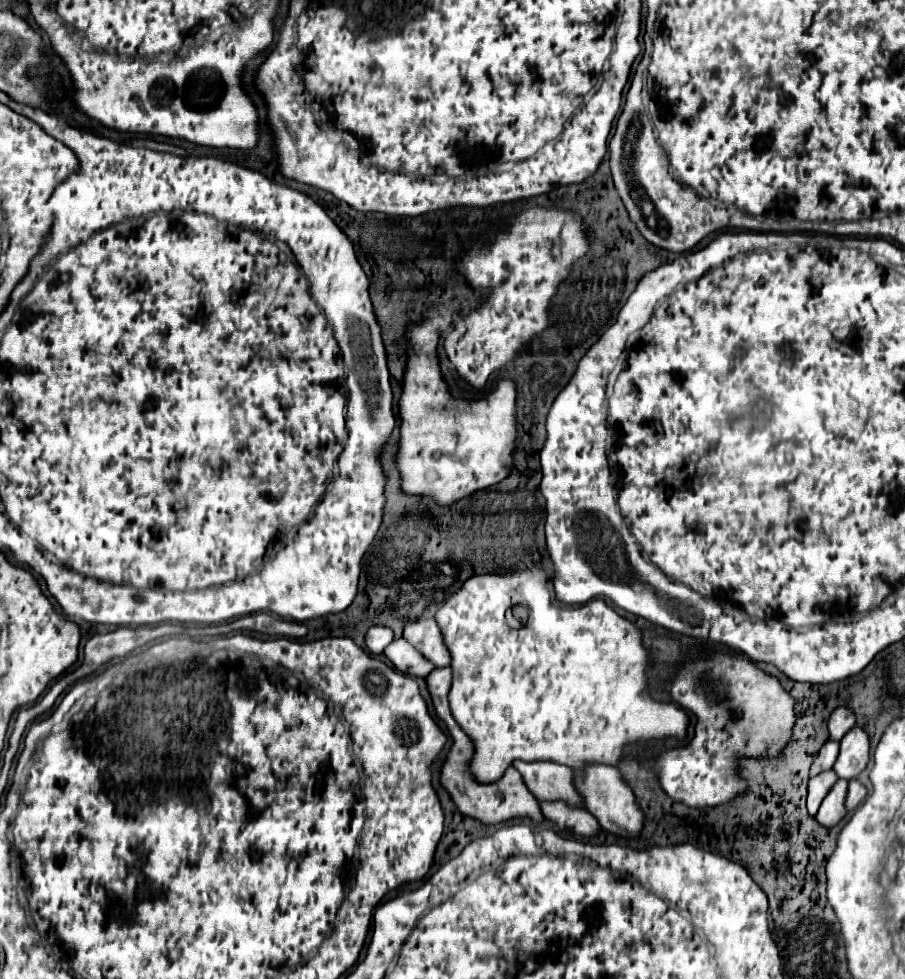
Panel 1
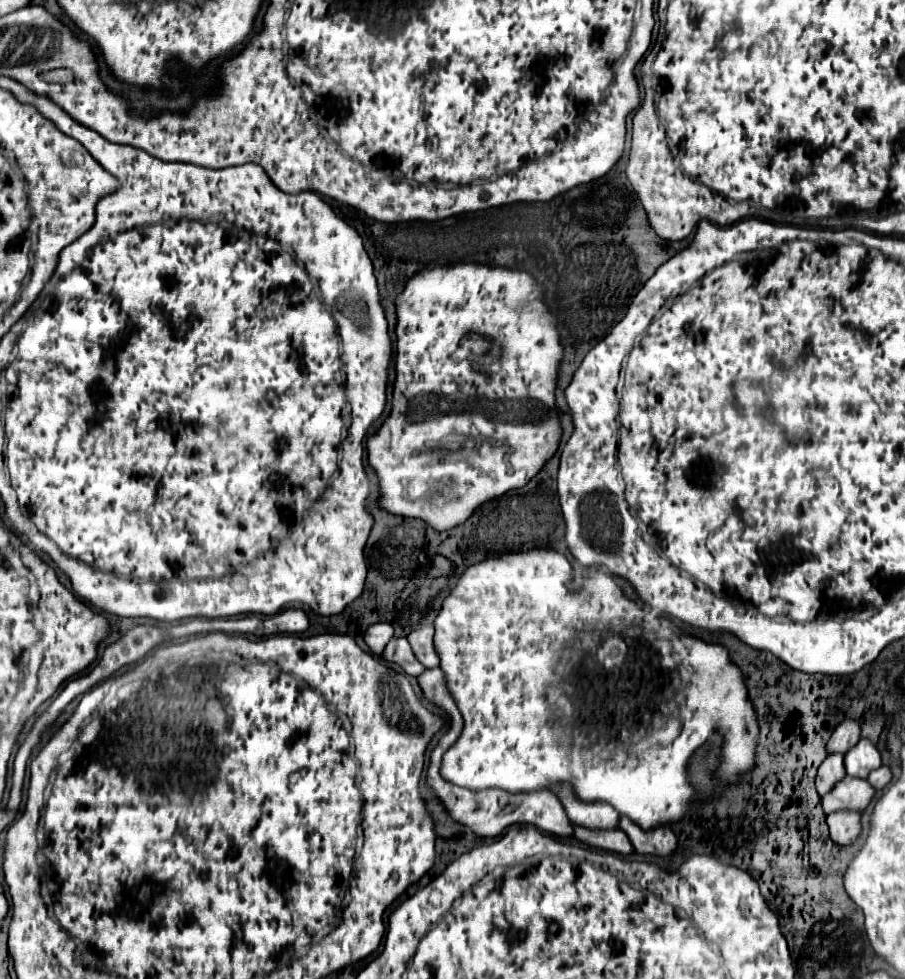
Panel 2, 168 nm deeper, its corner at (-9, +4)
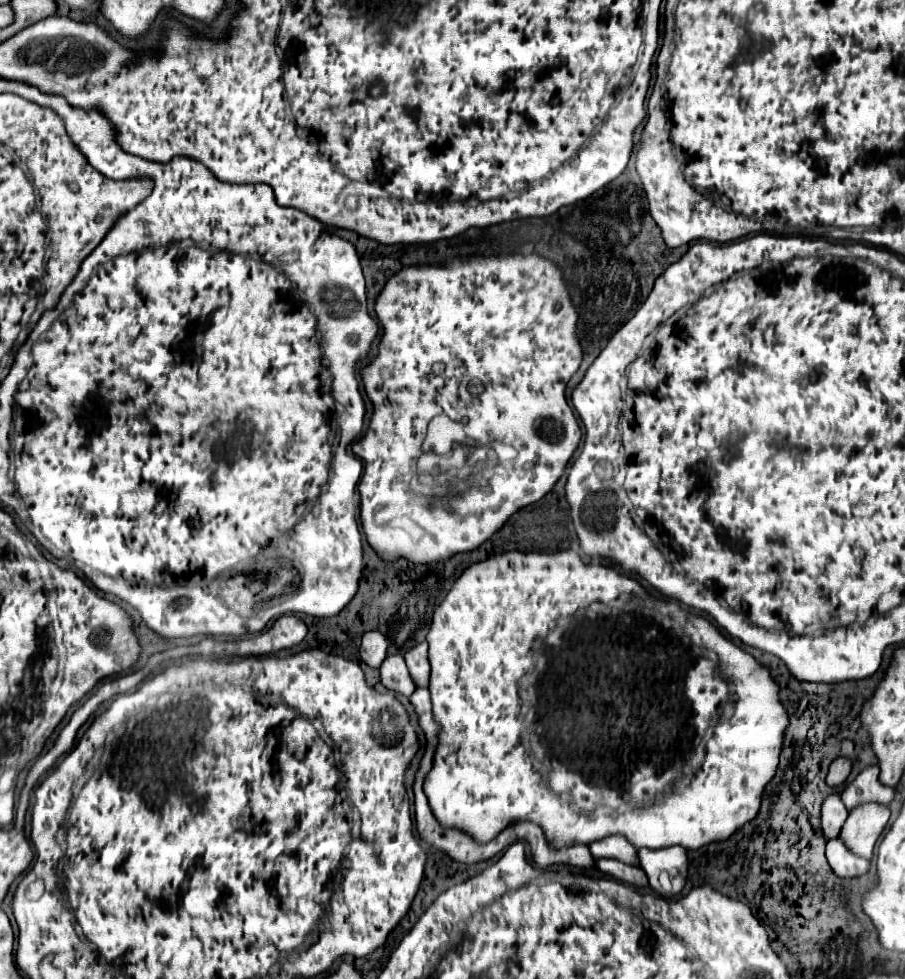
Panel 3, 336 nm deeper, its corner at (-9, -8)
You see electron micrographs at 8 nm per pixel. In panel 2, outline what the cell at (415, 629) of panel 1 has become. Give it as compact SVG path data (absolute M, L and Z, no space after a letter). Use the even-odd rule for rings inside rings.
M423 626L423 628L417 628L413 630L407 640L409 644L413 646L413 652L415 656L419 656L419 660L423 662L425 668L437 668L439 666L439 654L435 650L435 644L433 644L433 626Z

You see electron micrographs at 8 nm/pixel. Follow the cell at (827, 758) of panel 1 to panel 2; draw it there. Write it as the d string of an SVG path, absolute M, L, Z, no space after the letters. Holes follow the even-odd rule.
M833 752L829 754L823 764L817 770L817 792L823 796L823 792L827 792L827 788L831 788L831 784L835 784L835 780L841 780L845 776L845 766L843 766L843 754Z

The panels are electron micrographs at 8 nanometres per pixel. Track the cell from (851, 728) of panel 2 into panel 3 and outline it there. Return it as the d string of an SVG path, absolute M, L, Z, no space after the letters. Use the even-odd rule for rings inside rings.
M835 758L835 762L829 768L829 774L827 774L827 784L831 788L841 786L849 774L851 774L851 760L849 758Z

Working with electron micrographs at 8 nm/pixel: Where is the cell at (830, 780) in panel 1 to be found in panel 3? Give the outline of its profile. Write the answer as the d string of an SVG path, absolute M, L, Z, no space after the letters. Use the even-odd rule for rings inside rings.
M863 804L849 814L843 826L841 840L853 854L871 860L875 842L881 836L883 828L887 826L887 820L889 820L887 806Z

